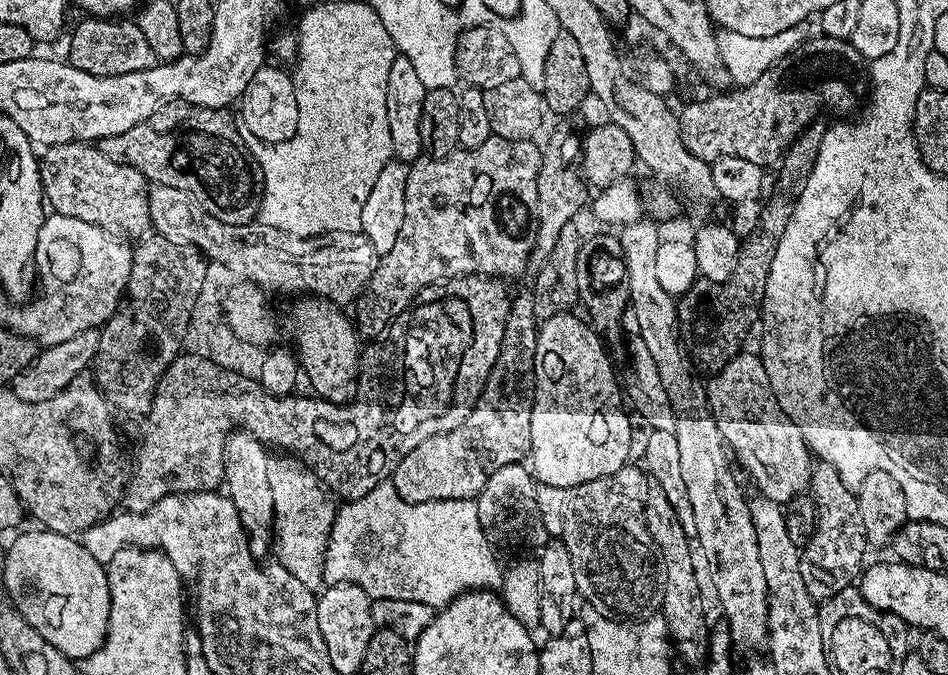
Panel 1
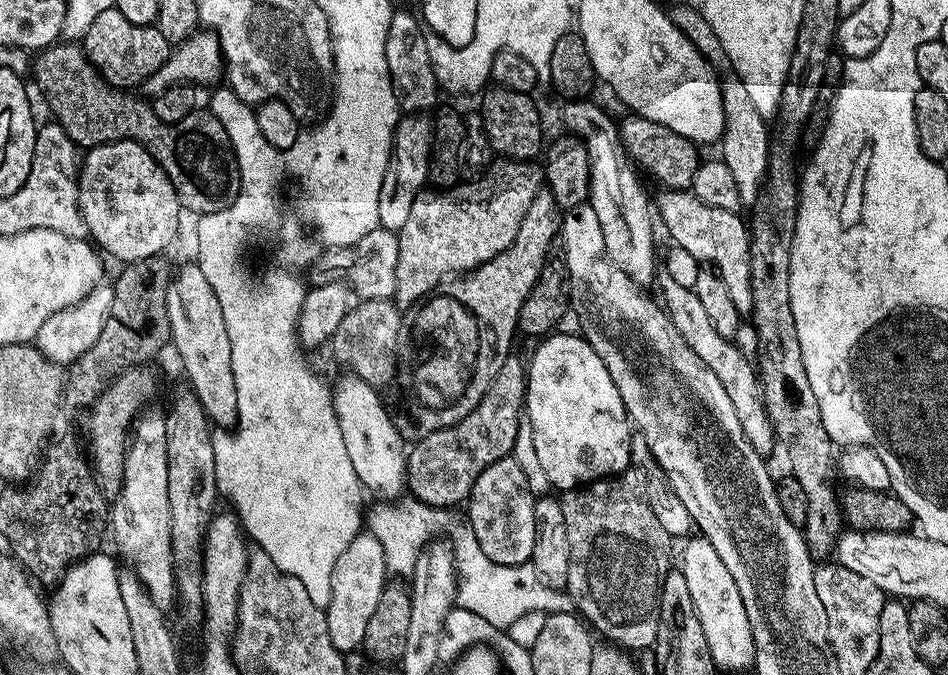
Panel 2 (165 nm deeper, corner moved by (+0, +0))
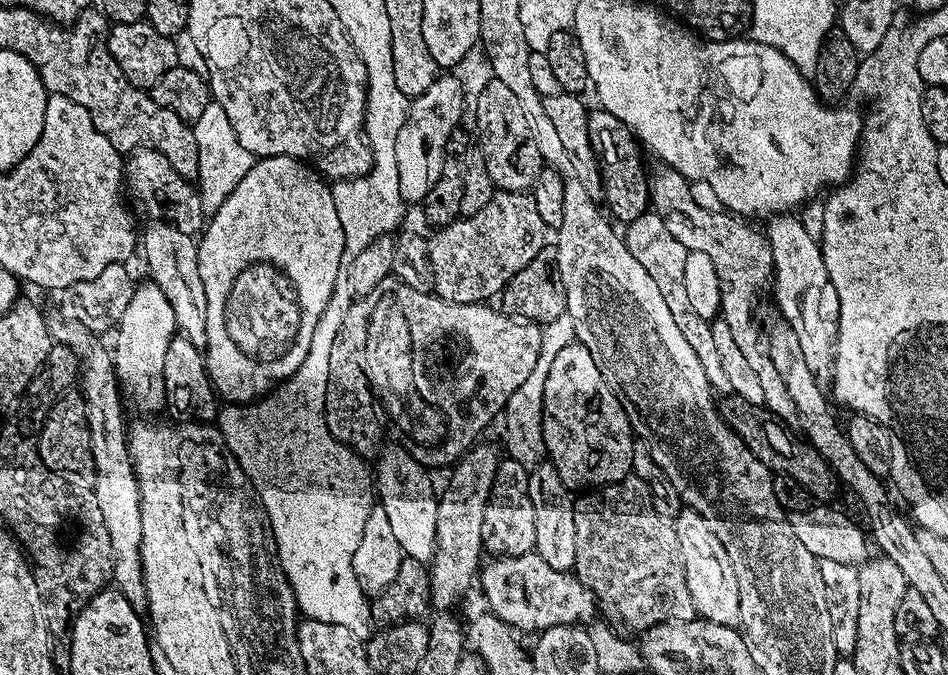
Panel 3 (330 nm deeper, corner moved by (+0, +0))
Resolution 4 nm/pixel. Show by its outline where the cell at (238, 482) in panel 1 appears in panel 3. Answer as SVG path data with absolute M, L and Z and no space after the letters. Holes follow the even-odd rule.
M152 222L148 229L142 232L142 252L148 263L151 283L156 284L162 294L166 294L166 302L174 306L174 318L177 329L188 336L190 342L197 346L203 345L206 334L206 296L202 290L202 280L198 278L198 258L196 254L197 241L191 236L182 234L171 222Z

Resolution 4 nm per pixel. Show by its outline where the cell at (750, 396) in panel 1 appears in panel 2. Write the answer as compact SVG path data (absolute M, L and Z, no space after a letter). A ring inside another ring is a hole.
M667 274L659 277L659 284L661 290L664 291L665 298L668 299L666 311L672 318L672 325L679 330L684 341L692 347L694 354L698 354L700 361L710 370L714 370L718 382L722 382L722 386L726 386L726 394L730 394L730 402L734 405L734 414L738 414L742 434L746 434L750 446L754 446L754 450L759 456L771 457L772 447L775 449L778 441L770 418L764 409L764 398L760 395L758 372L753 361L751 364L735 348L737 346L735 343L724 340L722 334L718 334L718 330L714 330L710 318L706 315L706 310L694 306L690 299L689 289L678 286L678 282L674 282L674 278L670 278Z

